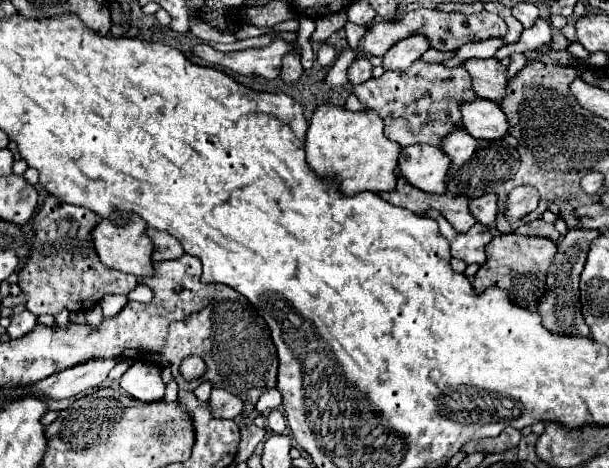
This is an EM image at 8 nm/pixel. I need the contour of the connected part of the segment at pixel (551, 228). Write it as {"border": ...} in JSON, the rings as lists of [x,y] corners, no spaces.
{"border":[[[537,219],[537,221],[531,221],[527,225],[521,225],[515,233],[519,233],[519,235],[541,235],[541,237],[549,237],[553,241],[559,239],[559,231],[555,229],[555,225],[547,223],[543,219]]]}

